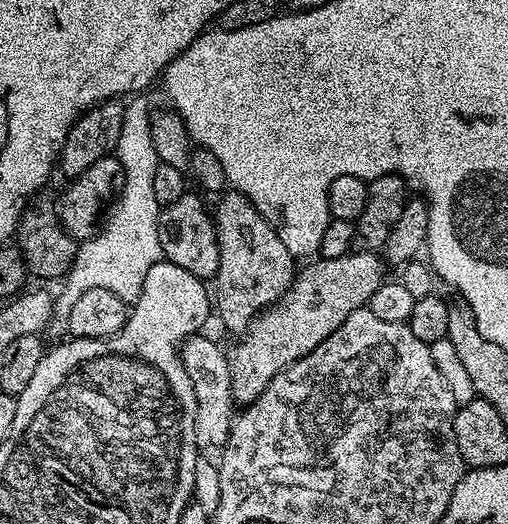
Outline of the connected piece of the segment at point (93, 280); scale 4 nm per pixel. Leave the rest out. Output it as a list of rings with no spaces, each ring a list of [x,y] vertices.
[[[130,102],[126,106],[123,129],[119,129],[119,141],[115,148],[115,157],[121,162],[123,182],[103,226],[96,235],[84,240],[73,255],[69,273],[63,279],[65,291],[56,292],[52,300],[54,324],[68,324],[71,305],[75,305],[75,301],[79,301],[87,289],[107,289],[107,293],[115,293],[115,297],[127,305],[136,303],[147,277],[147,269],[162,262],[157,232],[162,204],[153,201],[153,178],[159,160],[153,148],[149,120],[150,116],[145,115],[139,104]]]

